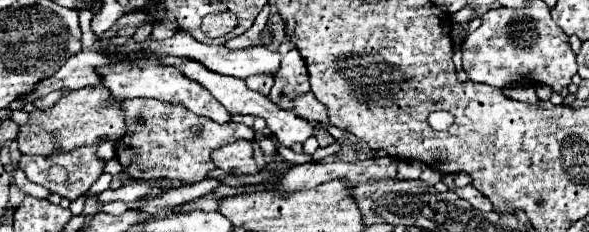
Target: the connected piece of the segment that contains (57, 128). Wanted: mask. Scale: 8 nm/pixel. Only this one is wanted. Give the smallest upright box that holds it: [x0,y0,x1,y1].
[19,85,125,155]

